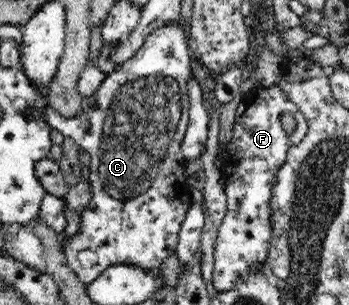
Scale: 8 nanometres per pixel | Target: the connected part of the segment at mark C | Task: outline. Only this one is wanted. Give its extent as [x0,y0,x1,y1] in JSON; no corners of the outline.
[42,21,194,286]

